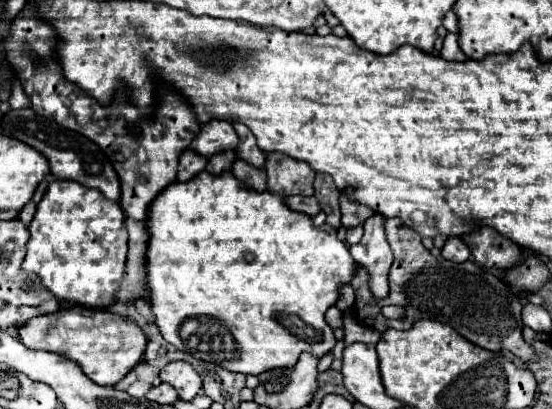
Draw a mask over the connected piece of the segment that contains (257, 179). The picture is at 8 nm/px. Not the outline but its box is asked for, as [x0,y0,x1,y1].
[232,160,266,190]

